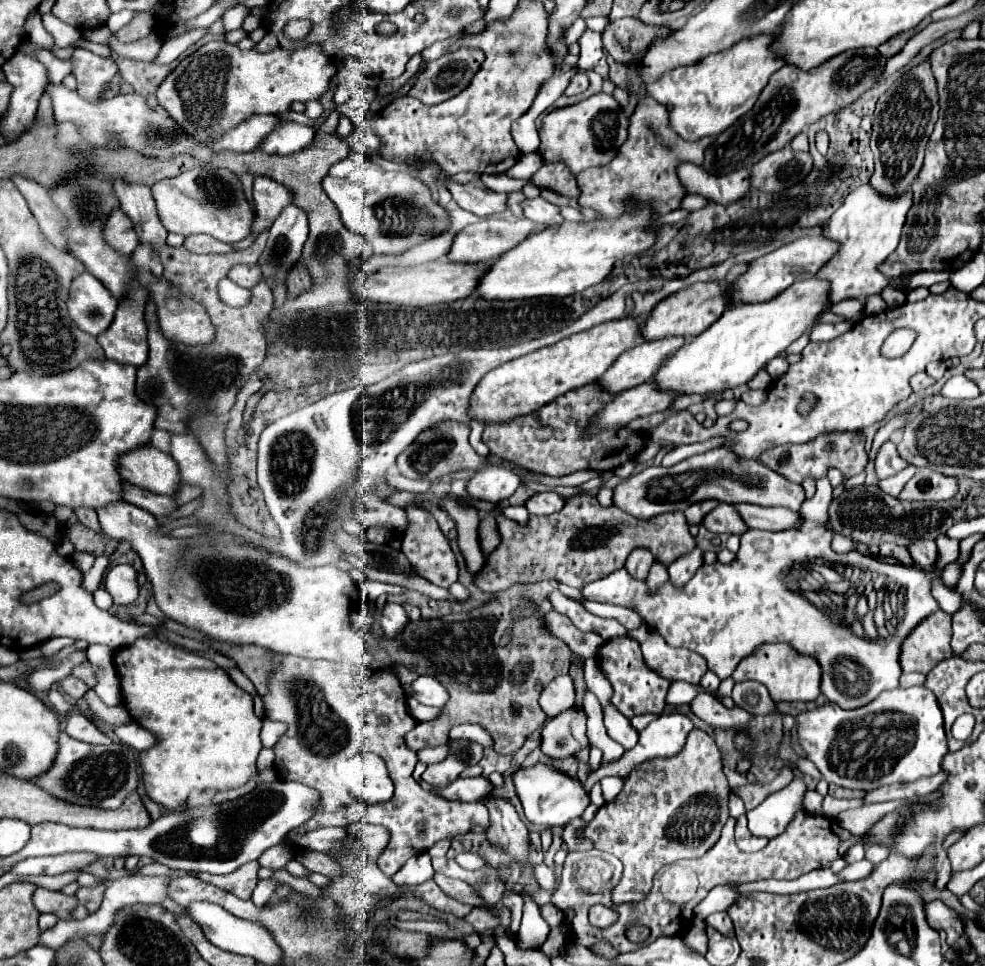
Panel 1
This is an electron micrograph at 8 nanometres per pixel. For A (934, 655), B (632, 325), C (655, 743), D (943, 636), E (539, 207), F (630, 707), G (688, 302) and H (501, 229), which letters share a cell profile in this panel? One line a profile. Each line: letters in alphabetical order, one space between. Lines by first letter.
A D
B
C
E
F
G
H

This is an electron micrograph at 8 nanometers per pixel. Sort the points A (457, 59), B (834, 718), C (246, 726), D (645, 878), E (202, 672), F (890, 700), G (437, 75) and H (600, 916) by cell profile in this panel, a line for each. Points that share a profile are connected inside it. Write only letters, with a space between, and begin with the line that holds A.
A G
B F
C E
D
H

